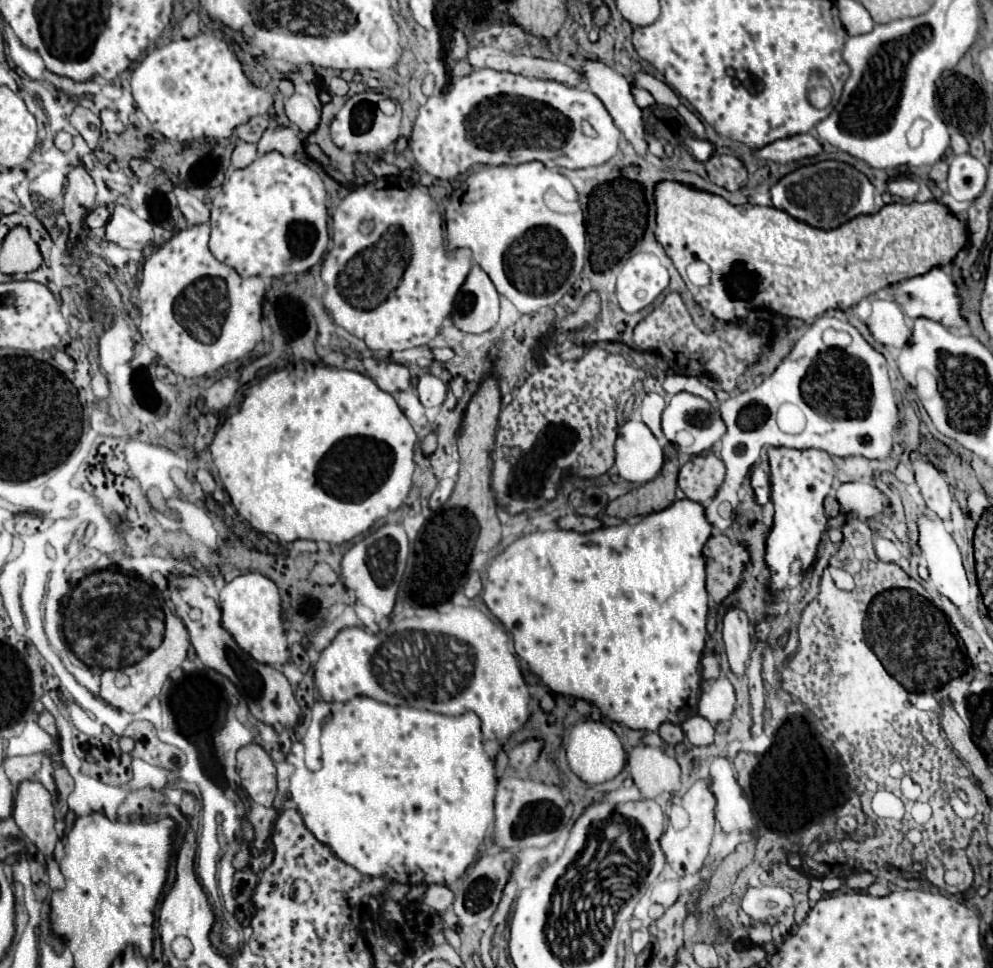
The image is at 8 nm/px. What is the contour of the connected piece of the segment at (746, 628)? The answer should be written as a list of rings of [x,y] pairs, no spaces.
[[[727,611],[727,615],[723,617],[723,641],[731,671],[737,677],[743,677],[751,653],[751,623],[745,611]]]

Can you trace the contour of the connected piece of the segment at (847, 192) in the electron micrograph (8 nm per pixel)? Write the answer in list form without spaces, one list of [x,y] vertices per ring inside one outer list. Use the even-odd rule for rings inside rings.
[[[821,161],[815,165],[801,167],[785,175],[773,189],[771,199],[775,209],[787,211],[791,217],[809,223],[819,229],[835,229],[857,215],[873,213],[873,185],[869,179],[847,163]],[[831,213],[831,223],[829,223]]]

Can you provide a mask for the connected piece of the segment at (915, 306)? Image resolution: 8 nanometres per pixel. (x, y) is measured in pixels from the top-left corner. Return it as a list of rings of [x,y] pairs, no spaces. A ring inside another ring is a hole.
[[[933,269],[933,271],[929,271],[923,277],[905,279],[905,283],[891,285],[891,297],[893,297],[893,301],[899,303],[901,309],[905,309],[905,315],[909,319],[927,317],[927,319],[943,323],[945,327],[951,327],[951,329],[967,327],[967,319],[961,313],[961,297],[957,295],[957,285],[955,285],[951,275],[943,273],[943,269]],[[907,293],[909,293],[909,299],[907,299]]]

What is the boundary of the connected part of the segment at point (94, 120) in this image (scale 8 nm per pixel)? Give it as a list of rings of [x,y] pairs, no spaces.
[[[77,107],[73,113],[71,113],[71,125],[85,137],[85,141],[97,141],[99,139],[99,133],[101,133],[101,119],[91,113],[89,109],[83,109],[83,107]]]

